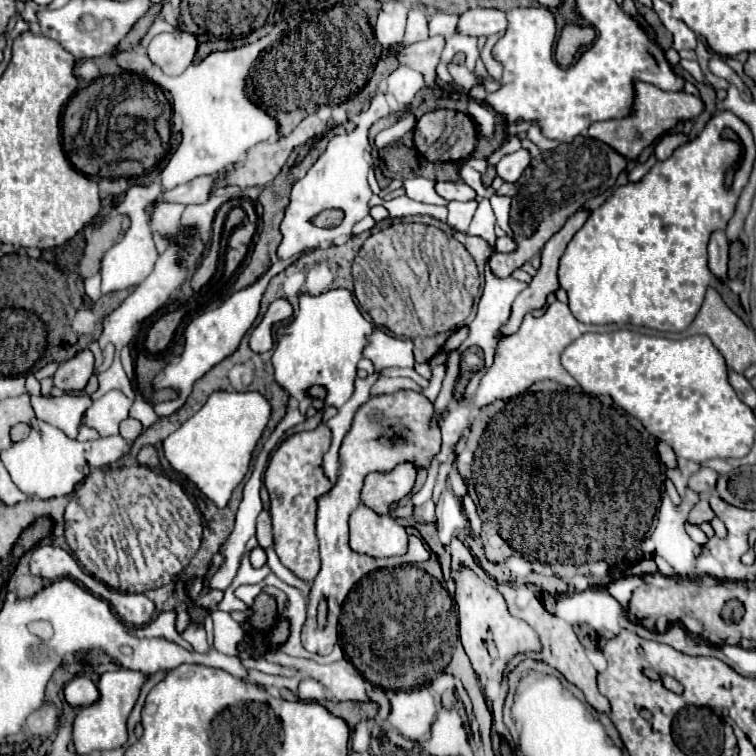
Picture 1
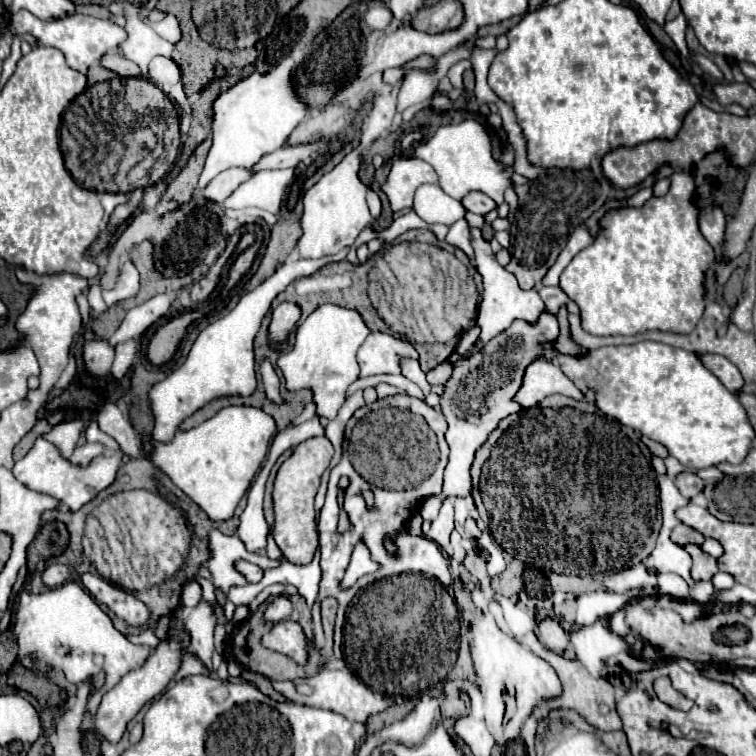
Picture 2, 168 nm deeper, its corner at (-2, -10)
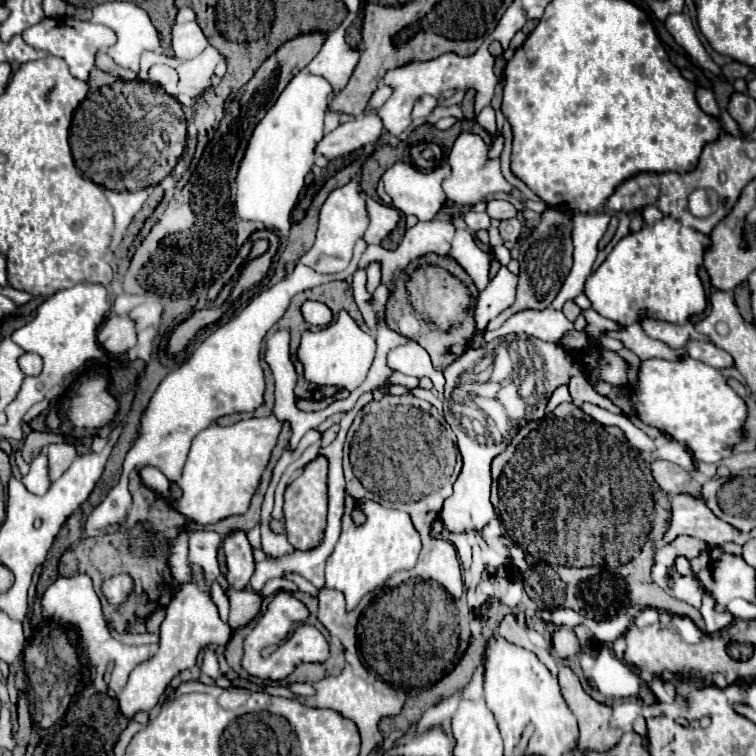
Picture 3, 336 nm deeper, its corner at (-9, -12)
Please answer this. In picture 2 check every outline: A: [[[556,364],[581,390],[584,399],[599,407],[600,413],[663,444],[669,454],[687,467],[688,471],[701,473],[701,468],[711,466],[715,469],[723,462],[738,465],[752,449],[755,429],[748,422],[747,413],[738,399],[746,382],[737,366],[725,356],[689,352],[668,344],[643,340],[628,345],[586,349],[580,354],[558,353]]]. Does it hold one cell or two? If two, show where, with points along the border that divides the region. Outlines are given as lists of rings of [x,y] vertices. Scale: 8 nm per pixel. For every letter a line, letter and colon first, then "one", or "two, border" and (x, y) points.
A: two, border (698, 353), (697, 355), (702, 363), (737, 397)

